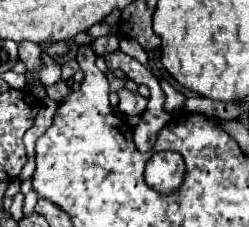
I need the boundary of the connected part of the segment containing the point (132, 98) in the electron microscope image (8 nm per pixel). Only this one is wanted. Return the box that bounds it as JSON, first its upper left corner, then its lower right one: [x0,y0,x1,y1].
[119,89,149,115]

